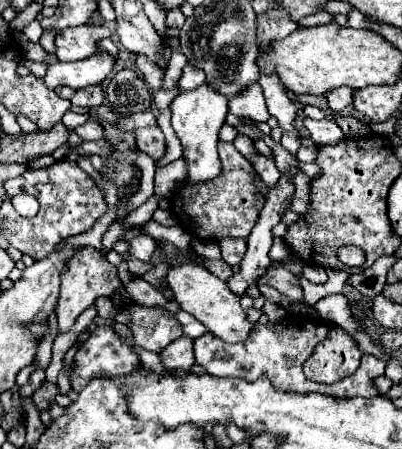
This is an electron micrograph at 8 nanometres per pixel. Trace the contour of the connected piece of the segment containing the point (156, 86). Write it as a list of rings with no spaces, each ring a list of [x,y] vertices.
[[[138,55],[138,67],[136,69],[142,73],[144,81],[148,83],[148,87],[152,91],[160,91],[162,89],[162,83],[164,83],[162,75],[164,75],[164,71],[158,65],[154,65],[152,61],[148,63],[148,59],[144,55]]]

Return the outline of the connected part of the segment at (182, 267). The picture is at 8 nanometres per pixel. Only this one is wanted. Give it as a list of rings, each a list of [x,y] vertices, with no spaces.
[[[192,263],[174,265],[172,269],[168,269],[166,279],[168,279],[170,289],[174,291],[174,299],[180,305],[180,309],[194,315],[218,339],[228,341],[228,343],[236,343],[236,341],[246,339],[250,335],[252,323],[248,323],[246,313],[240,307],[238,295],[232,295],[226,281],[218,279],[216,275],[206,271],[202,265],[192,265]]]

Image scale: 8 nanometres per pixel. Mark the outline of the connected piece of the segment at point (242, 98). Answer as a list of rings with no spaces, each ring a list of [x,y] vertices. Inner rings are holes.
[[[252,85],[248,87],[248,91],[244,91],[244,95],[238,95],[236,99],[232,99],[228,103],[228,111],[236,117],[250,117],[256,123],[264,123],[270,119],[260,85]]]

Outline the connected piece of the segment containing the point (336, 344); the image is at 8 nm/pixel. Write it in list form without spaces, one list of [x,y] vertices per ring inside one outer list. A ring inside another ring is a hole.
[[[330,323],[330,333],[304,363],[304,373],[316,383],[336,383],[356,371],[362,351],[356,341],[338,325]]]

